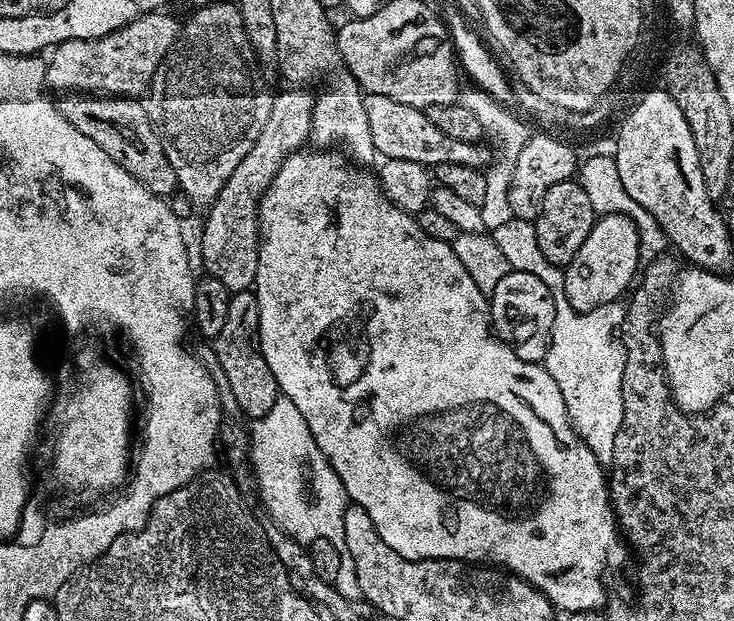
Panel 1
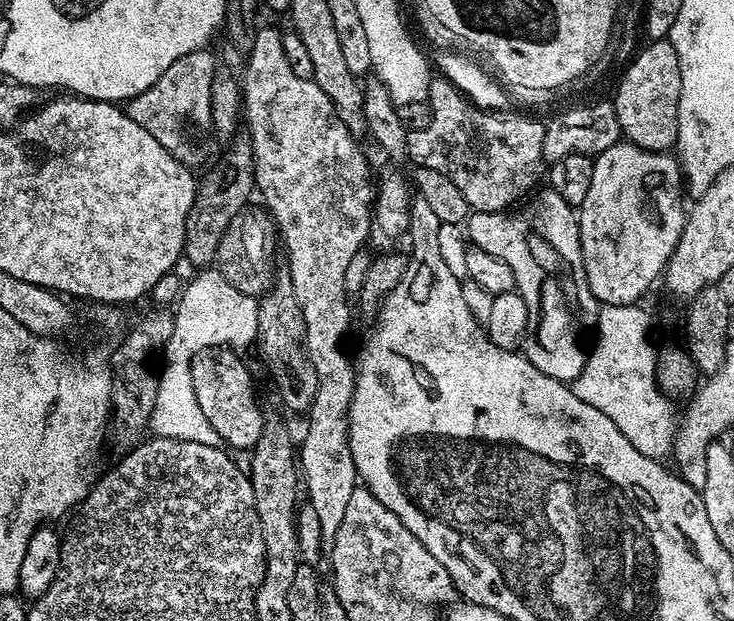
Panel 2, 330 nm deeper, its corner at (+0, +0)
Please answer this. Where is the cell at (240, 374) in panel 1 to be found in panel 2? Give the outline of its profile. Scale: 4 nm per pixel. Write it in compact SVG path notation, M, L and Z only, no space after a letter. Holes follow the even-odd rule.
M208 347L194 354L191 367L198 406L202 406L202 414L206 414L210 426L218 430L221 441L229 449L252 450L262 437L265 413L260 410L260 404L256 401L254 377L249 372L241 353L233 351L231 347Z

